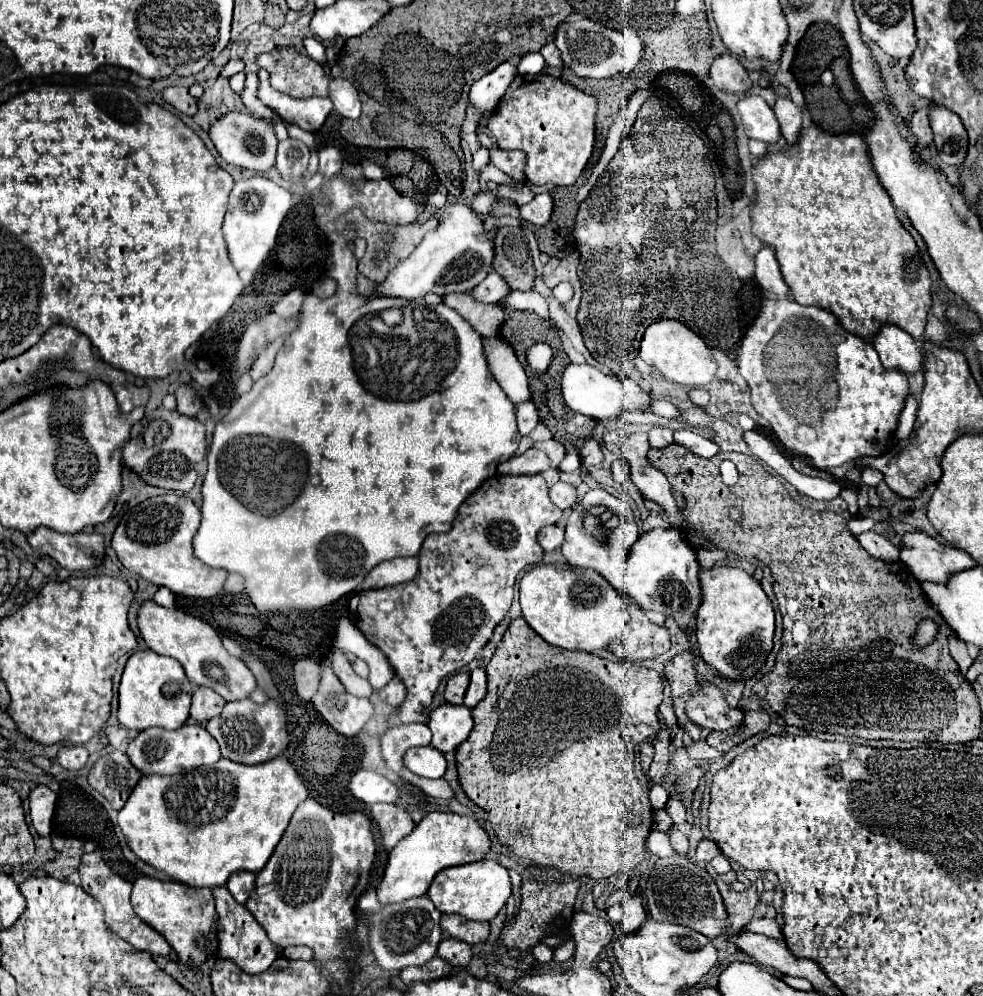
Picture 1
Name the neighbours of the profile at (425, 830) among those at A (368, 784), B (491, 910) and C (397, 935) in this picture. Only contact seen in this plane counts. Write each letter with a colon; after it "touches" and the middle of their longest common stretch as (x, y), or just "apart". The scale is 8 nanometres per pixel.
A: apart
B: touches (449, 867)
C: touches (396, 902)

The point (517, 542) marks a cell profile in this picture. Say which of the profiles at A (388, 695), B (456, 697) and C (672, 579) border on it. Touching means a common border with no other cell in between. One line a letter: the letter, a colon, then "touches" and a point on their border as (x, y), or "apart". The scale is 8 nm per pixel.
A: touches (403, 686)
B: touches (454, 672)
C: apart

